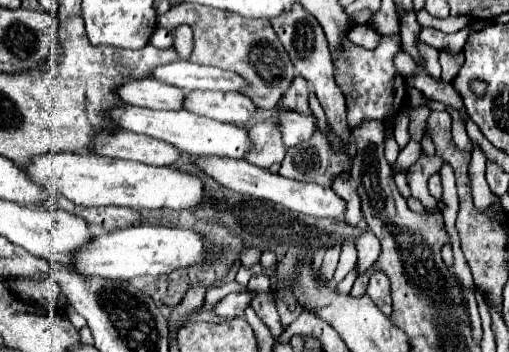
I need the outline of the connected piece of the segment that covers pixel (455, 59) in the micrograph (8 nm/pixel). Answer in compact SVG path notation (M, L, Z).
M441 50L439 54L439 62L441 62L441 68L443 68L443 82L451 82L457 74L457 70L461 68L461 62L463 62L463 52L457 52L457 54L449 54L445 50Z

